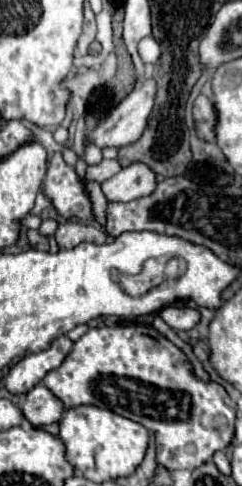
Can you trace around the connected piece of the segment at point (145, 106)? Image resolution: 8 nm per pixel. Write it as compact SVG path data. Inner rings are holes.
M148 78L136 86L112 112L104 118L92 132L86 134L88 142L94 142L98 148L122 148L136 142L154 108L156 100L156 80Z

